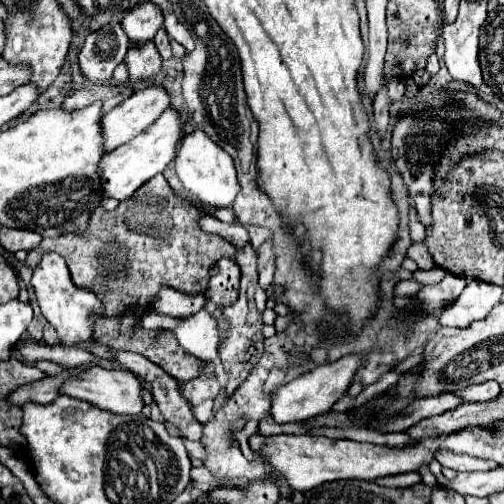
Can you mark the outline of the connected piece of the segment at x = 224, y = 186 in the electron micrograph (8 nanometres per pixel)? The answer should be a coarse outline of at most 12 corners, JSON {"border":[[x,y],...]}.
{"border":[[201,129],[183,137],[175,171],[201,203],[229,207],[229,153]]}

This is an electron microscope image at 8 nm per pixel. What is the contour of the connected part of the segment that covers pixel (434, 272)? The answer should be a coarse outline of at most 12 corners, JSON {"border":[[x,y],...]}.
{"border":[[441,267],[416,270],[412,278],[422,285],[439,283],[447,274]]}

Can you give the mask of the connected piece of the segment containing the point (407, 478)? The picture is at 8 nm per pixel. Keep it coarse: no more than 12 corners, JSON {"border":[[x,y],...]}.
{"border":[[401,473],[375,479],[381,487],[403,489],[419,483],[417,473]]}

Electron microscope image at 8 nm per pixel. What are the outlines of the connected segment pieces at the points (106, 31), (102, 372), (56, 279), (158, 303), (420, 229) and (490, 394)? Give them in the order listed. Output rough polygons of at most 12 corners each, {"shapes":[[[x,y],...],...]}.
{"shapes":[[[121,25],[89,33],[77,55],[87,81],[101,83],[129,49]],[[87,369],[59,393],[111,413],[141,413],[141,381],[127,369]],[[45,253],[31,285],[61,343],[93,341],[101,301],[73,285],[59,253]],[[163,287],[153,311],[185,319],[205,305],[203,295]],[[413,207],[409,211],[411,239],[425,241],[425,227],[419,223]],[[483,381],[455,391],[463,403],[495,399],[497,381]]]}

